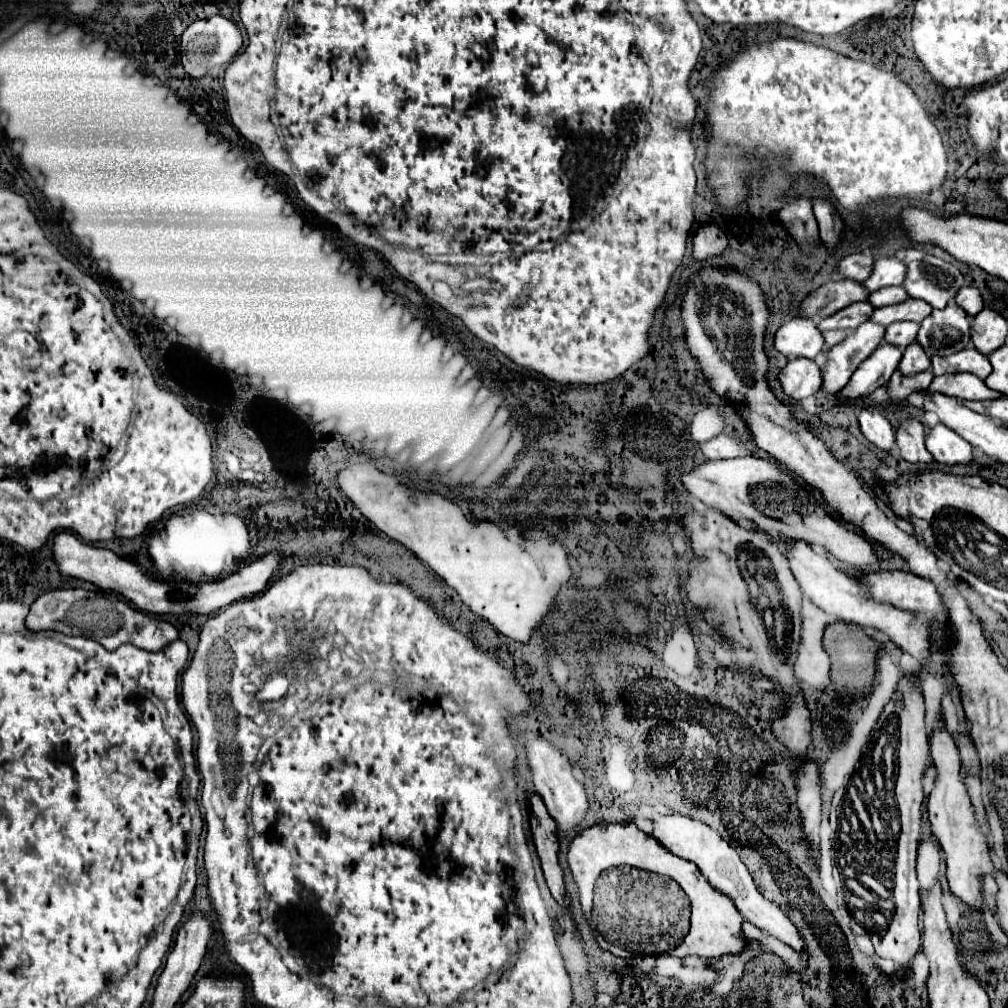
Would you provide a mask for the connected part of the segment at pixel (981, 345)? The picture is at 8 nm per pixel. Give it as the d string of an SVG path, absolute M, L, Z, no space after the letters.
M983 309L979 315L973 317L971 323L971 341L977 351L983 355L993 353L1005 343L1007 337L1007 321L991 309Z

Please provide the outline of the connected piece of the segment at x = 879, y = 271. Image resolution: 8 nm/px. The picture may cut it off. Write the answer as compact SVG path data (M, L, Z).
M897 257L877 259L869 279L863 281L863 287L867 287L867 291L873 293L887 285L901 285L905 279L905 271L907 271L905 263L901 263Z

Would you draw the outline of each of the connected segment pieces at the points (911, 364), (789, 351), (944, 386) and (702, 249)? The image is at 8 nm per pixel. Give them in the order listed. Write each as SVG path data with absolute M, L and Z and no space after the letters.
M911 343L905 353L903 353L903 359L899 363L899 371L903 375L915 375L915 373L921 373L921 371L927 371L929 369L929 357L923 353L923 349L919 347L919 343Z
M791 317L775 333L773 347L787 359L797 359L797 357L815 359L815 355L823 347L823 335L817 329L815 321Z
M967 373L935 377L933 383L929 385L927 393L943 393L943 395L949 395L955 399L973 399L973 401L999 397L999 393L991 391L979 377L967 375Z
M707 225L695 231L693 237L693 255L699 261L709 261L713 257L719 257L727 249L727 237L721 227Z

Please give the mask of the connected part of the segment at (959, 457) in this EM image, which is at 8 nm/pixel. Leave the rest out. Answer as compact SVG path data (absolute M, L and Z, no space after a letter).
M937 423L925 439L929 453L945 467L971 465L975 459L973 447L943 423Z

